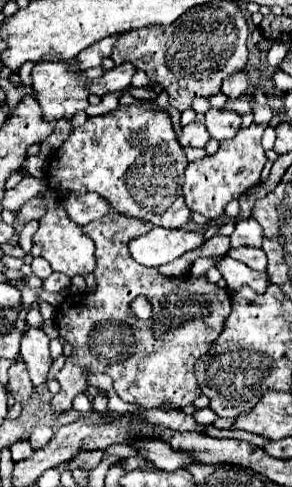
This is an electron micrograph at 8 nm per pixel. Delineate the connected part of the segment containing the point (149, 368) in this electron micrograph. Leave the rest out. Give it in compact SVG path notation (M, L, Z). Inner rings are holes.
M109 212L99 220L89 222L83 226L83 234L89 236L95 244L96 268L93 272L97 289L93 294L77 294L69 296L67 302L59 308L57 312L57 326L59 334L73 344L73 356L65 360L65 366L61 372L55 374L55 380L59 382L61 390L53 396L51 406L55 412L67 412L71 410L73 398L87 388L85 384L85 374L81 372L83 368L89 368L91 374L101 372L109 374L113 378L113 388L115 394L129 404L137 404L145 410L151 408L163 408L163 404L171 404L171 408L181 410L187 404L191 404L199 394L201 388L195 380L193 366L199 356L207 354L211 344L217 340L217 336L223 332L223 324L231 314L231 304L233 304L233 292L227 288L221 288L221 302L219 302L219 288L211 284L205 276L193 278L193 276L163 276L157 268L147 268L137 264L131 258L129 252L129 242L147 234L151 226L147 222L141 222L137 218L125 218L123 214ZM143 296L149 300L153 314L149 320L139 320L131 312L131 302Z

